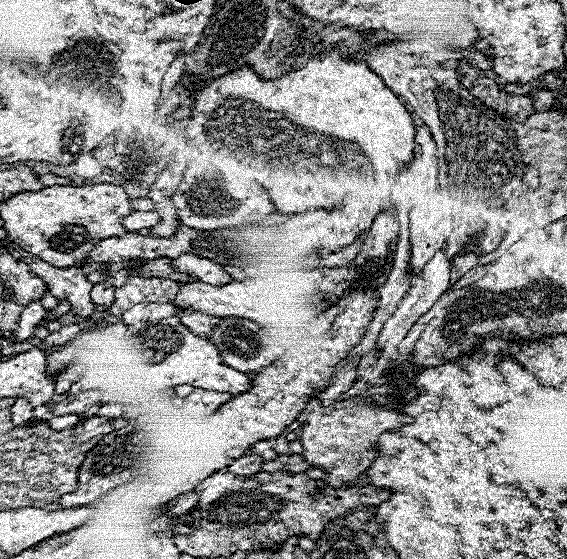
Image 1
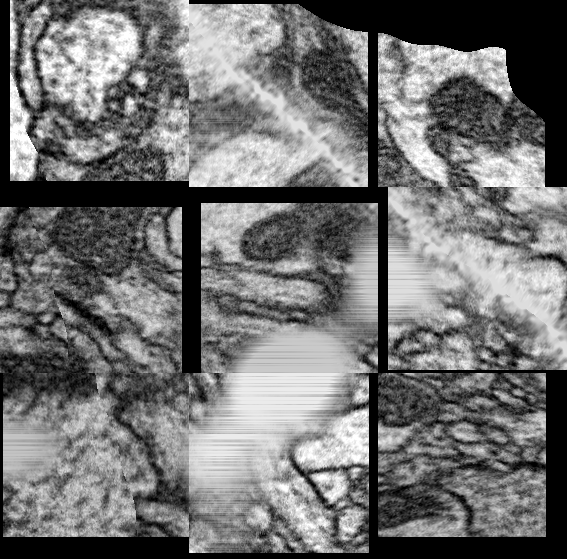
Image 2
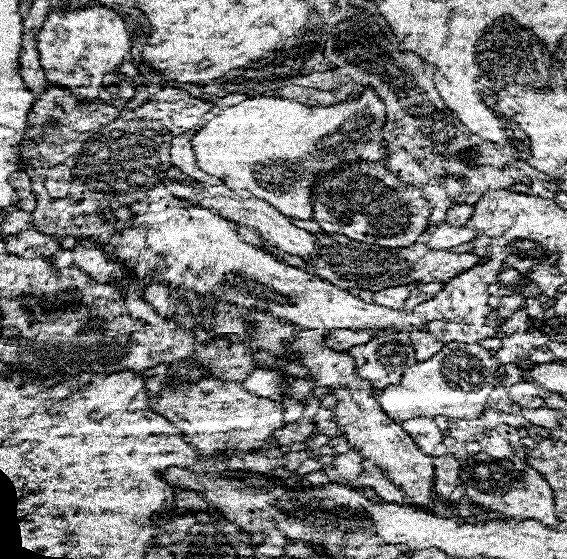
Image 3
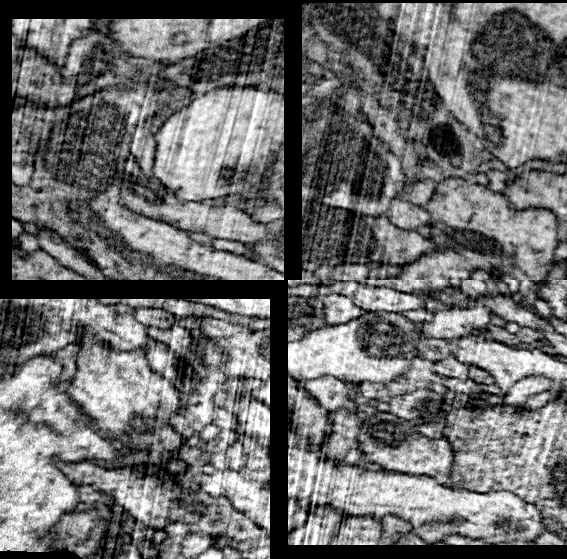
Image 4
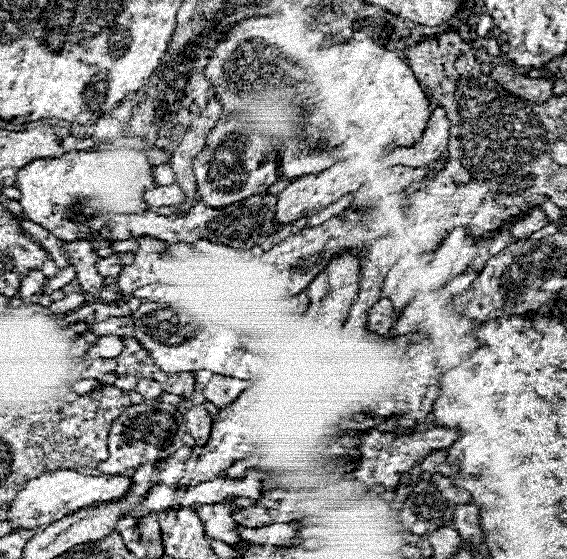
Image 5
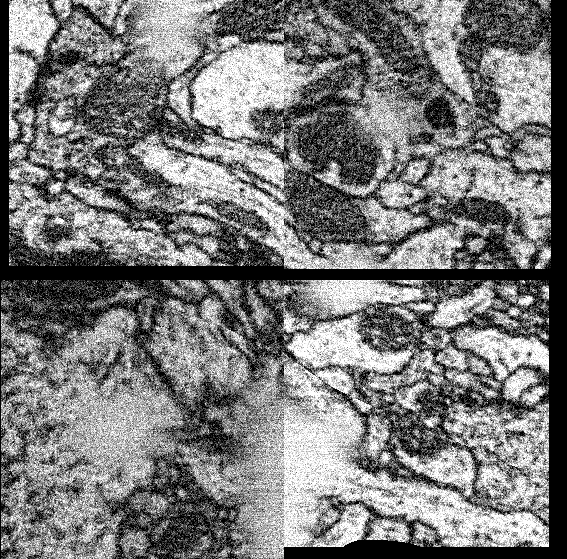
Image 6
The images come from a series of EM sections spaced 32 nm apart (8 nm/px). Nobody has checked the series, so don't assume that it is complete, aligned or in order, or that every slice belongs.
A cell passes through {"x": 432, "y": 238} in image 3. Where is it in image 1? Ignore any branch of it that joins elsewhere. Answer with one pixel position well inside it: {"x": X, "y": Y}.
{"x": 138, "y": 220}

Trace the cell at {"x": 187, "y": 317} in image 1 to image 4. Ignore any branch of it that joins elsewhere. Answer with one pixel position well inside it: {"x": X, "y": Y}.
{"x": 339, "y": 310}

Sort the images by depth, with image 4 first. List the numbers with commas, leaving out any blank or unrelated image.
4, 6, 3, 2, 5, 1

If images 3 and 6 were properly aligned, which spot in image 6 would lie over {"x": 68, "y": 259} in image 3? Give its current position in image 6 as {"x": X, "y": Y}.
{"x": 59, "y": 187}

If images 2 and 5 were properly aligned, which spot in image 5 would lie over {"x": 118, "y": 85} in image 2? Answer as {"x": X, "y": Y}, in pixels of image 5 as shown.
{"x": 501, "y": 31}

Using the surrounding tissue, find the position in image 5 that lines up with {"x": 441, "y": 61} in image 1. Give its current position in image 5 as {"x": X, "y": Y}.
{"x": 462, "y": 50}

